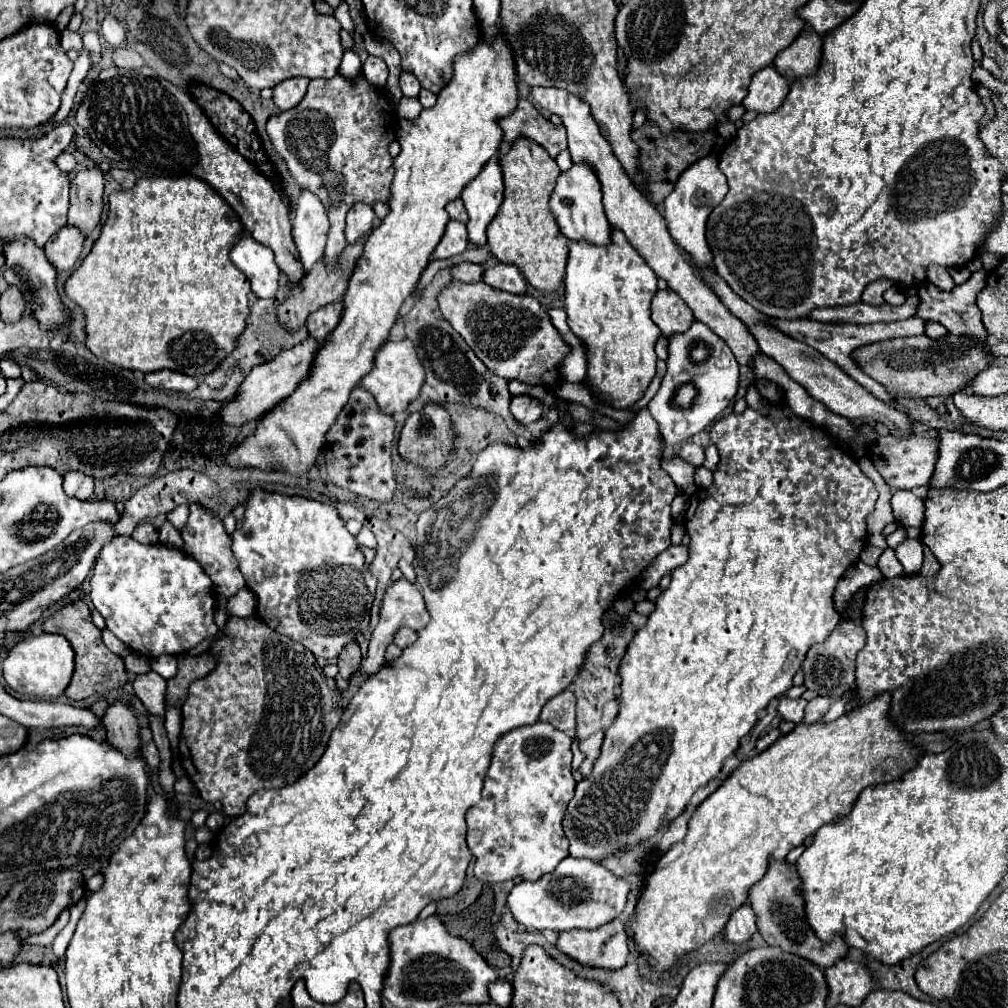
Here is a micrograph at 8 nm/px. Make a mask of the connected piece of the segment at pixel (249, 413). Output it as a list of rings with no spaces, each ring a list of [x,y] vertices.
[[[306,337],[302,343],[294,345],[292,349],[280,351],[272,361],[254,367],[240,385],[236,399],[222,407],[220,411],[222,421],[228,421],[228,425],[242,425],[250,419],[258,419],[262,413],[274,409],[274,405],[278,405],[282,399],[290,397],[290,393],[294,393],[294,389],[310,375],[316,351],[322,347],[322,343],[324,341],[318,341],[316,337]]]

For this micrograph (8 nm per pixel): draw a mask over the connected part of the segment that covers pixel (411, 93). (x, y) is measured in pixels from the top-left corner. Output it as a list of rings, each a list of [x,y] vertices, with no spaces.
[[[402,73],[400,75],[400,89],[406,97],[418,97],[420,91],[420,81],[412,73]]]

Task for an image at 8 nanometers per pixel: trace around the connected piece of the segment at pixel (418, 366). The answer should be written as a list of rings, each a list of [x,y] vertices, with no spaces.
[[[388,339],[388,341],[378,349],[378,353],[376,353],[376,357],[374,357],[374,367],[372,367],[372,371],[370,371],[368,375],[364,375],[360,383],[362,383],[362,387],[364,387],[366,391],[370,391],[370,393],[376,397],[380,409],[382,409],[384,413],[392,415],[392,413],[406,411],[406,407],[418,397],[418,393],[420,393],[420,389],[422,389],[422,385],[424,385],[424,381],[426,381],[426,373],[424,373],[424,369],[422,369],[422,363],[418,361],[418,353],[416,353],[412,341],[408,341],[408,339],[390,341],[390,339]]]

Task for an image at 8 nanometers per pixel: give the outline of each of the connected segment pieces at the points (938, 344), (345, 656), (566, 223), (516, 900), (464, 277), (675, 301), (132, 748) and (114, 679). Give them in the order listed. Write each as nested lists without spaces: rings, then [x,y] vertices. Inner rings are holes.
[[[928,335],[888,339],[882,343],[872,343],[858,347],[852,353],[852,359],[862,367],[866,375],[876,379],[886,387],[892,397],[952,397],[958,391],[966,389],[966,381],[974,373],[982,373],[992,363],[992,355],[984,341],[974,341],[974,337],[964,335],[944,335],[940,339],[930,339]]]
[[[356,641],[346,645],[346,649],[342,649],[342,653],[338,657],[338,669],[340,671],[336,675],[336,683],[342,691],[348,687],[348,679],[356,673],[358,665],[360,665],[360,659],[362,659],[362,653],[360,653],[360,647],[358,647]]]
[[[572,165],[570,171],[562,173],[556,181],[556,187],[550,195],[550,211],[560,227],[560,233],[566,235],[568,241],[586,241],[590,245],[610,245],[612,241],[612,229],[610,229],[610,223],[604,215],[604,209],[602,209],[602,191],[600,191],[600,183],[594,175],[594,171],[590,171],[590,167],[586,165]]]
[[[566,857],[552,873],[542,875],[538,881],[514,885],[506,905],[514,921],[530,931],[552,929],[560,933],[568,929],[598,929],[622,913],[628,891],[628,883],[606,871],[600,863]]]
[[[458,263],[454,267],[450,267],[452,273],[452,281],[462,281],[462,283],[478,283],[482,281],[482,265],[476,263]]]
[[[666,289],[658,291],[652,299],[652,321],[664,337],[672,337],[676,333],[684,333],[694,323],[694,315],[674,291]]]
[[[114,701],[108,705],[108,709],[102,715],[102,723],[106,729],[106,739],[110,745],[132,757],[140,749],[140,737],[138,737],[138,719],[134,713],[120,701]]]
[[[74,601],[74,603],[66,603],[58,613],[54,613],[52,617],[48,617],[44,623],[42,623],[42,631],[44,633],[58,633],[62,637],[66,637],[76,653],[76,667],[74,667],[74,675],[72,675],[72,681],[66,689],[66,695],[68,699],[74,699],[74,701],[80,701],[80,699],[86,699],[86,697],[92,697],[92,695],[102,695],[106,693],[108,689],[116,689],[116,687],[122,687],[128,679],[126,675],[126,669],[124,669],[124,663],[120,657],[116,657],[100,639],[100,629],[92,623],[90,619],[90,609],[84,601]]]

